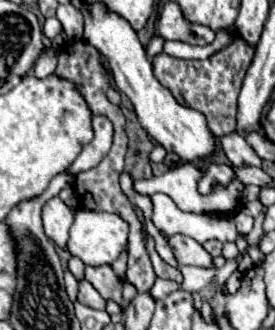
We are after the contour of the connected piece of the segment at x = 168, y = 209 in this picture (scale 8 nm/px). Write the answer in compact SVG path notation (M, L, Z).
M152 194L152 202L154 202L152 220L160 234L164 234L166 238L174 234L184 234L200 244L212 238L220 242L236 240L236 224L232 216L182 212L166 194Z

